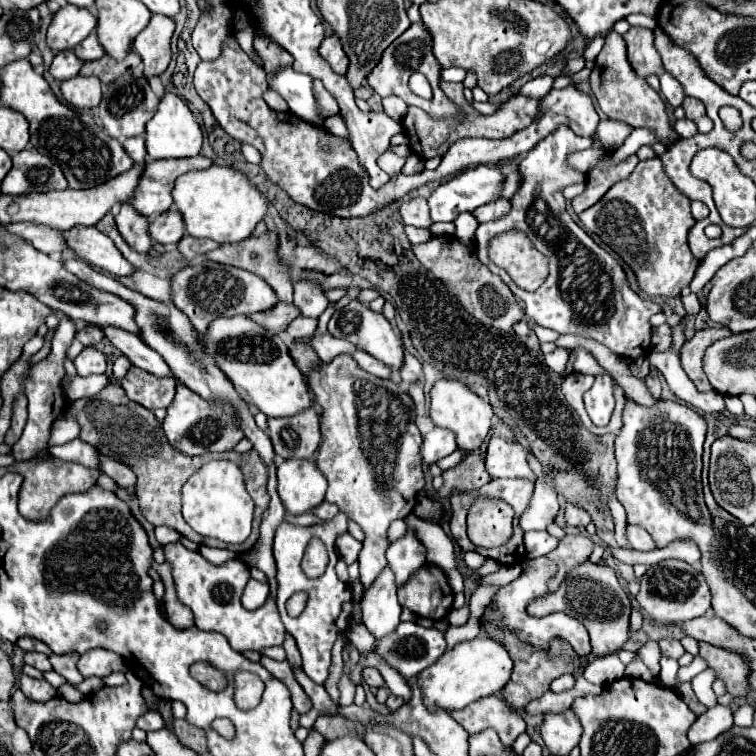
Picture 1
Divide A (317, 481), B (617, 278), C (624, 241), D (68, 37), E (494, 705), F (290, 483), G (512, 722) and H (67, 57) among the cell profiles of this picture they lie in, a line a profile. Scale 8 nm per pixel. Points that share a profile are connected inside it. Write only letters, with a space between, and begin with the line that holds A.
A F
B
C
D
E G
H

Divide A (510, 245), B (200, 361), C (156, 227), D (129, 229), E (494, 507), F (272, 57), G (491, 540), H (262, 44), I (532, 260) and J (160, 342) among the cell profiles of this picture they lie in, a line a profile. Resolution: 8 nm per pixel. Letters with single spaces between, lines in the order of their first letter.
A I
B J
C
D
E G
F H

